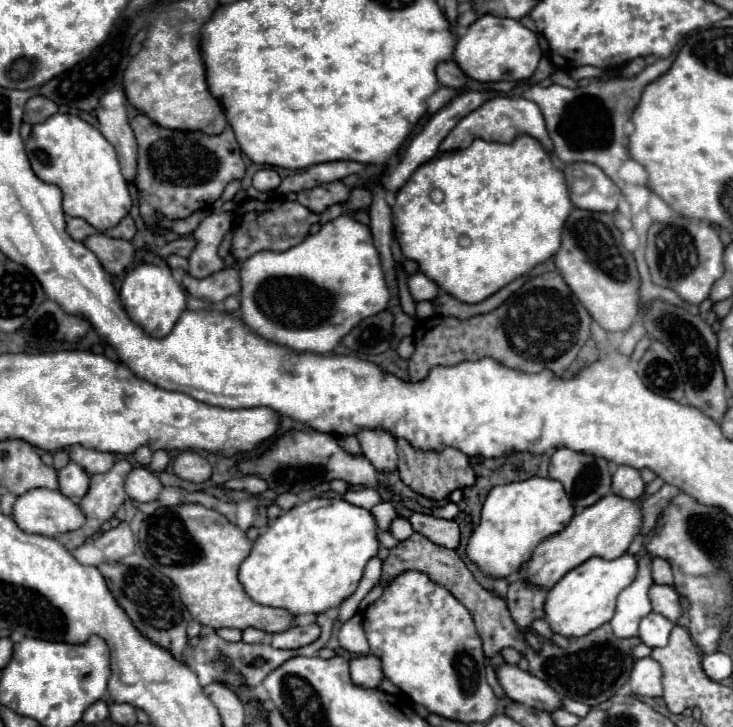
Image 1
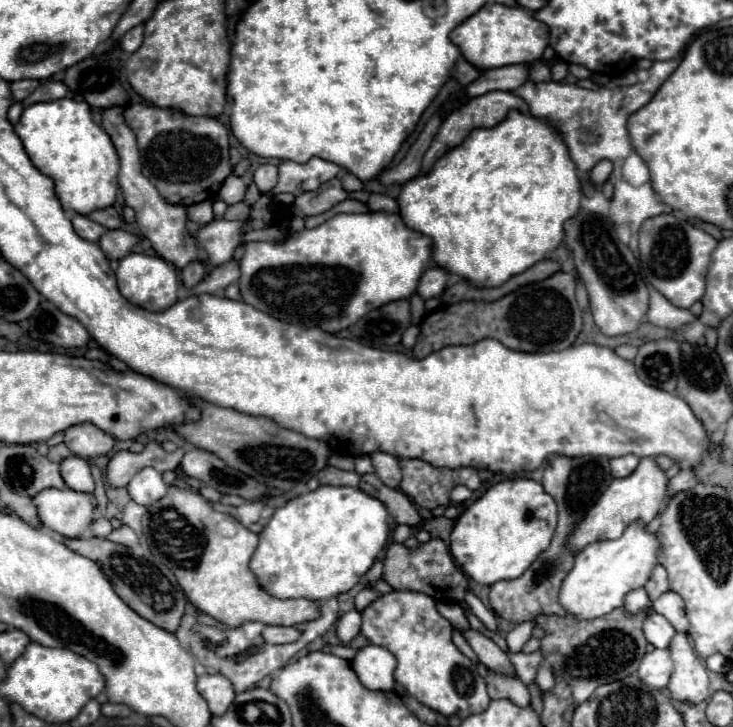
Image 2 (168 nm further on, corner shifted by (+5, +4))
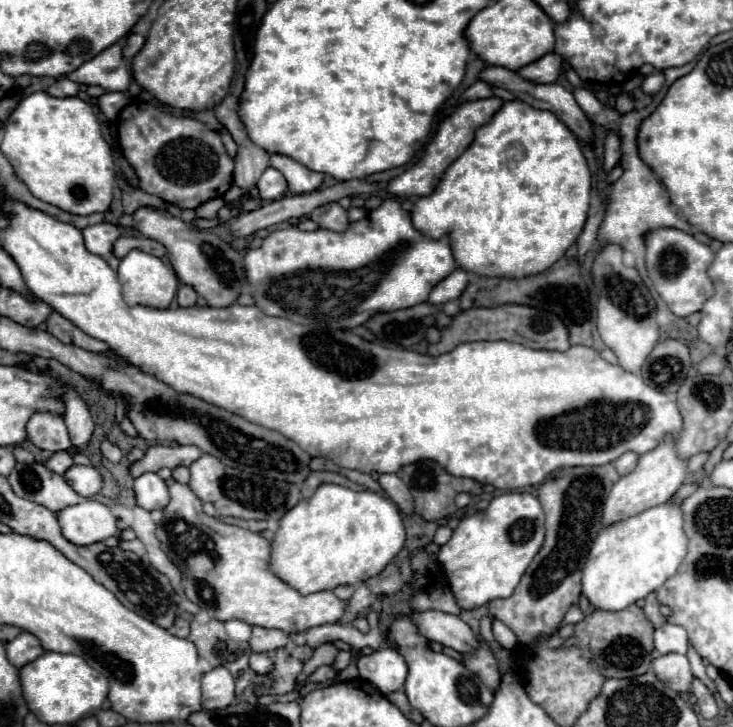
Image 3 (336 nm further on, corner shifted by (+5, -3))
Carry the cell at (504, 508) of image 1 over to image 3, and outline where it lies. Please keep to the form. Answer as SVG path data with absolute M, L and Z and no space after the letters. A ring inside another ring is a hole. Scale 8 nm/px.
M507 492L489 502L485 510L461 518L447 544L441 546L437 562L461 610L475 610L495 598L513 594L523 572L539 552L545 538L545 514L539 500L527 492Z

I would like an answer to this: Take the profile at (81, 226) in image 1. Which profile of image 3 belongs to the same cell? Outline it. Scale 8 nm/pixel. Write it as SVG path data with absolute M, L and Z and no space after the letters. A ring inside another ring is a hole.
M109 222L87 226L81 232L83 232L83 238L85 238L87 250L91 254L97 254L97 256L111 254L111 248L113 248L115 240L121 236L119 226L117 224L109 224Z

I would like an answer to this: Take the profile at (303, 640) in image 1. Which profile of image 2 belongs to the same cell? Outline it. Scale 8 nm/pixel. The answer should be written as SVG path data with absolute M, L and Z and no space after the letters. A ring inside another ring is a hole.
M267 625L263 629L263 639L267 643L275 643L275 645L279 645L279 643L293 643L299 637L301 637L301 631L297 627L271 627L271 625Z

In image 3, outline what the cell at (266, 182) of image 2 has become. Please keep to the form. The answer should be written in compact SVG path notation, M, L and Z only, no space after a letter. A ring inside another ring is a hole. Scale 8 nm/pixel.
M269 166L263 172L263 176L259 178L257 188L259 188L259 196L263 200L279 200L287 192L287 180L279 170Z

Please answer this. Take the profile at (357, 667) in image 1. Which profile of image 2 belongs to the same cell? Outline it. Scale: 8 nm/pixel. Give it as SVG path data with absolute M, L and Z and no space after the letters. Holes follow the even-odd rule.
M367 645L351 661L353 671L357 673L361 685L367 689L379 689L379 691L391 691L395 685L393 671L395 671L395 657L379 645Z

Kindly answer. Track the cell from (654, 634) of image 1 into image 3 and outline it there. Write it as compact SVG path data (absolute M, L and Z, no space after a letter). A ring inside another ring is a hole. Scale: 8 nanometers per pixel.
M667 622L655 630L653 638L655 638L655 648L661 654L671 654L671 652L685 654L687 646L689 646L689 638L687 638L685 628L675 626L675 624L667 624Z

